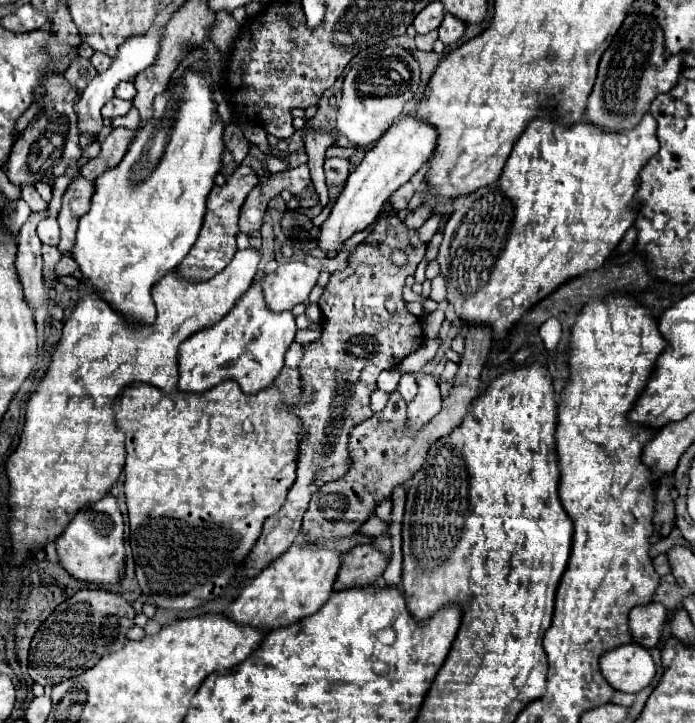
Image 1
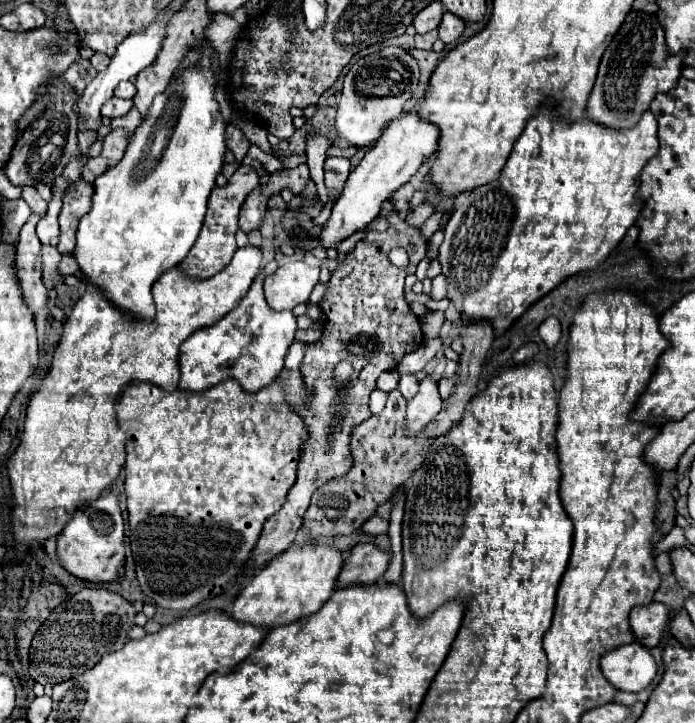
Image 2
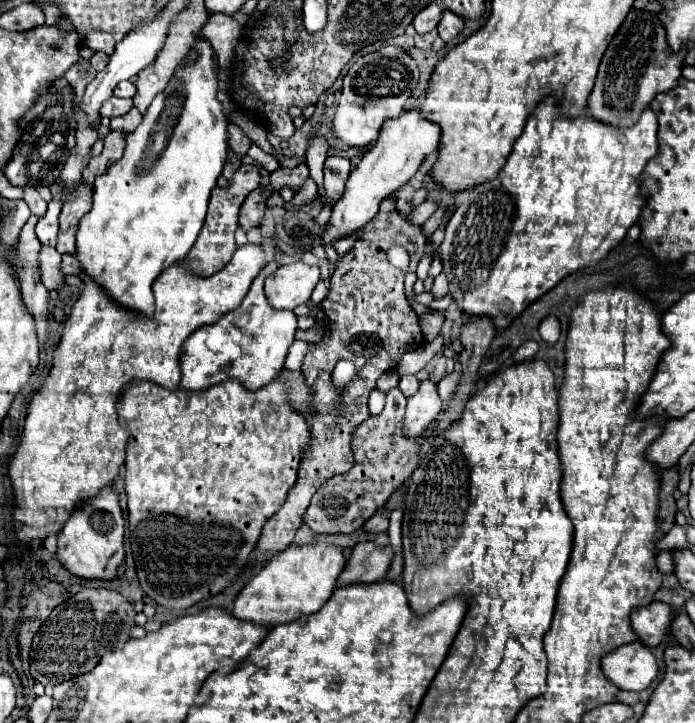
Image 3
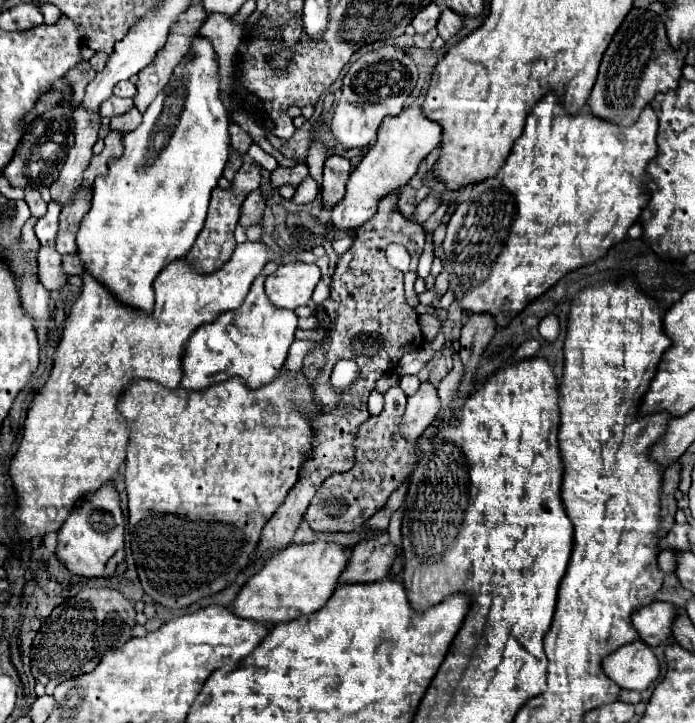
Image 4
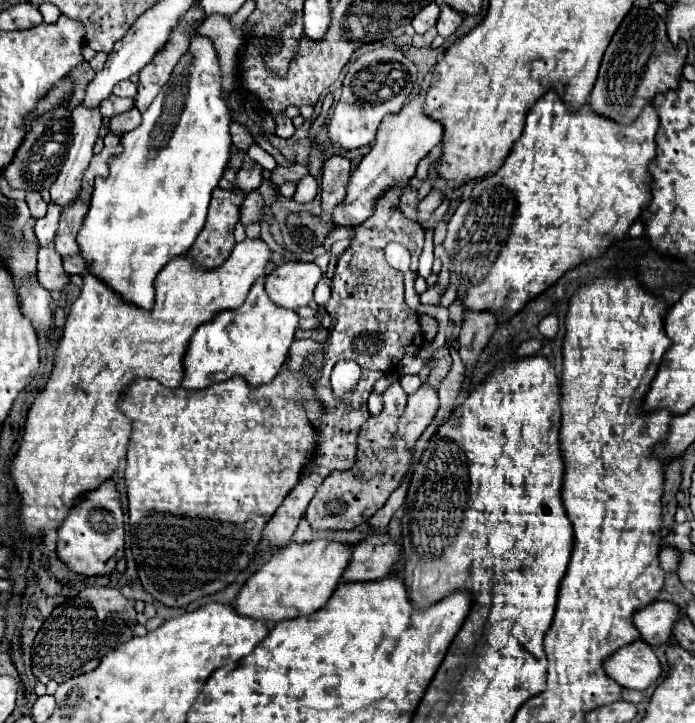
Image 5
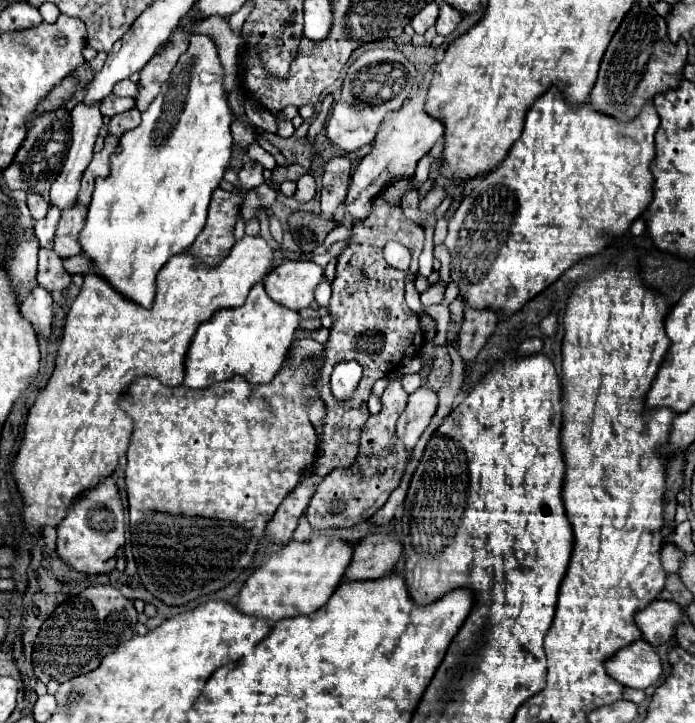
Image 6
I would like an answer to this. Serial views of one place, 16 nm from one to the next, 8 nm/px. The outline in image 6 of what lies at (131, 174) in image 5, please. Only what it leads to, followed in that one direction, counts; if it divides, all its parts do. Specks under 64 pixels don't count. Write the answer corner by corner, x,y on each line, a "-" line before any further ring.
192,34
190,46
174,66
168,84
164,84
148,110
142,112
140,126
122,134
122,152
112,156
110,174
104,180
96,180
88,216
78,234
82,256
92,260
96,276
104,278
116,292
142,308
152,308
154,304
156,276
160,268
172,256
186,252
202,232
210,196
228,168
232,156
232,112
226,102
222,80
224,72
214,40
210,36

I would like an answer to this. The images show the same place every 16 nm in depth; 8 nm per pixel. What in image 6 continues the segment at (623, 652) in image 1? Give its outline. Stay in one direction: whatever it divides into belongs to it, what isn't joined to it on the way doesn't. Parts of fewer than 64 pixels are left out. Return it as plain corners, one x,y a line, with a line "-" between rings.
636,640
606,660
606,672
626,688
646,690
662,676
662,662
652,644

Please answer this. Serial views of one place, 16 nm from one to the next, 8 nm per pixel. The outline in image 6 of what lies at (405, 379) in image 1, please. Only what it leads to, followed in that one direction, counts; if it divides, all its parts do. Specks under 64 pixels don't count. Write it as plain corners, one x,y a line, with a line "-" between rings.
406,374
406,376
402,376
402,388
404,388
408,394
416,392
420,386
422,386
422,380
420,380
418,374

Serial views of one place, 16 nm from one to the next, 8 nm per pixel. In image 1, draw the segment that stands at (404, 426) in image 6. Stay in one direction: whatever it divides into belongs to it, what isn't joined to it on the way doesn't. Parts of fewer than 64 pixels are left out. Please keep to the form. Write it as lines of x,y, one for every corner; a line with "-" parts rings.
430,374
418,376
416,382
418,382
418,396
408,404
408,426
420,430
440,412
442,396
438,380
434,376

